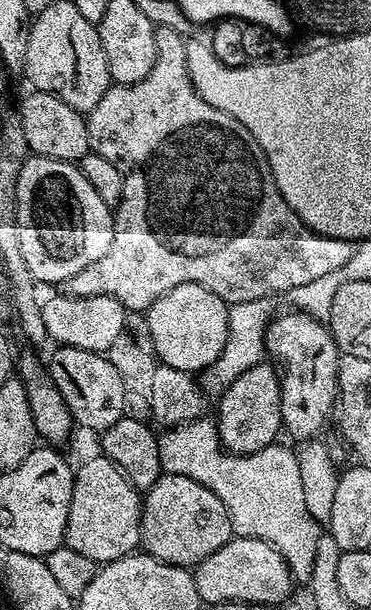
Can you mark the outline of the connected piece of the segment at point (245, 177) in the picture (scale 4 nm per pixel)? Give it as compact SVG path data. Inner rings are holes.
M157 28L155 42L157 43L157 57L155 66L151 66L151 74L147 74L147 78L134 84L113 84L107 90L107 94L99 98L99 106L95 106L87 113L90 149L103 158L107 158L107 162L111 162L111 166L119 170L123 178L123 194L113 212L111 250L107 250L107 254L103 254L99 262L91 262L91 266L83 266L79 274L64 280L59 286L60 295L79 298L110 296L125 307L126 313L133 314L133 312L144 313L159 297L167 294L167 290L175 290L175 286L198 284L207 286L211 294L219 294L219 298L223 298L226 304L232 306L252 300L273 298L276 292L291 294L299 286L307 286L307 282L315 282L315 278L323 278L323 274L331 274L331 270L339 270L339 266L345 265L347 258L351 258L354 245L348 240L327 238L323 234L312 232L295 214L295 210L287 206L283 194L279 194L279 186L271 174L271 166L267 162L265 152L259 146L259 142L255 142L251 130L247 130L243 122L231 118L231 114L211 106L195 90L189 77L191 52L187 47L186 37L175 34L175 30L170 28Z

